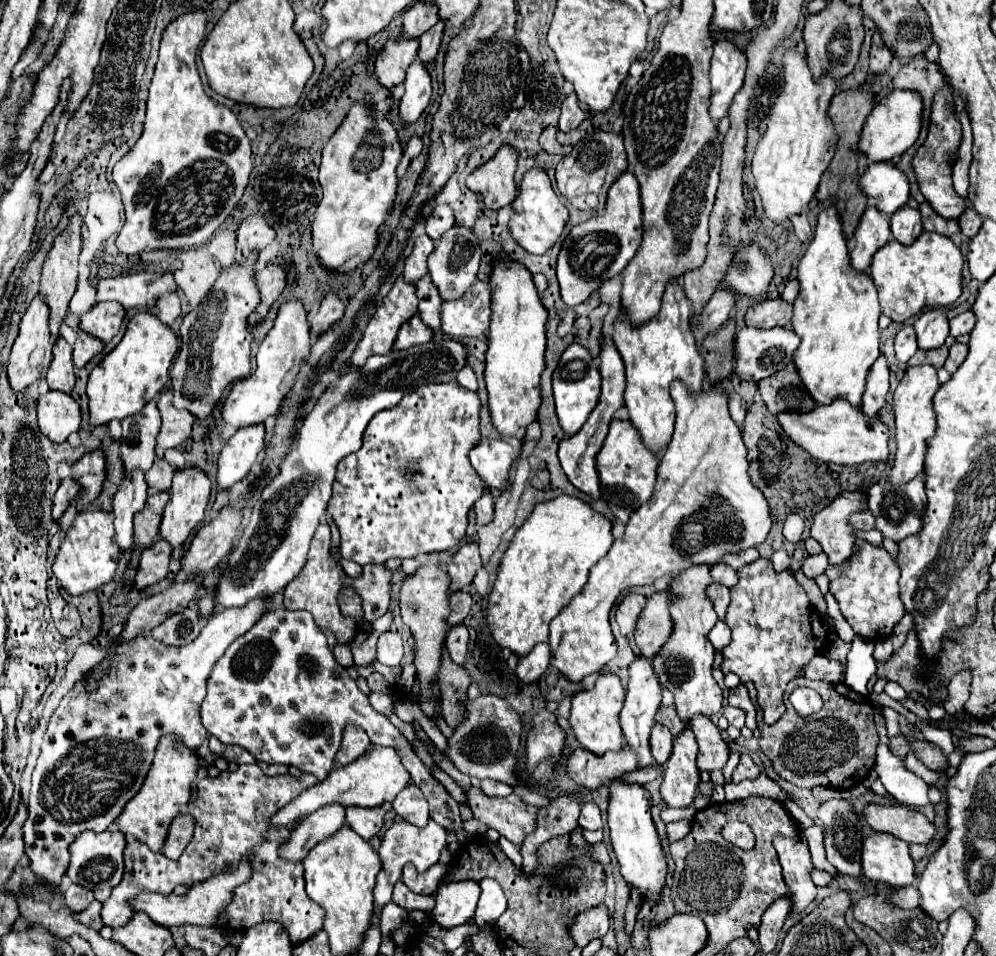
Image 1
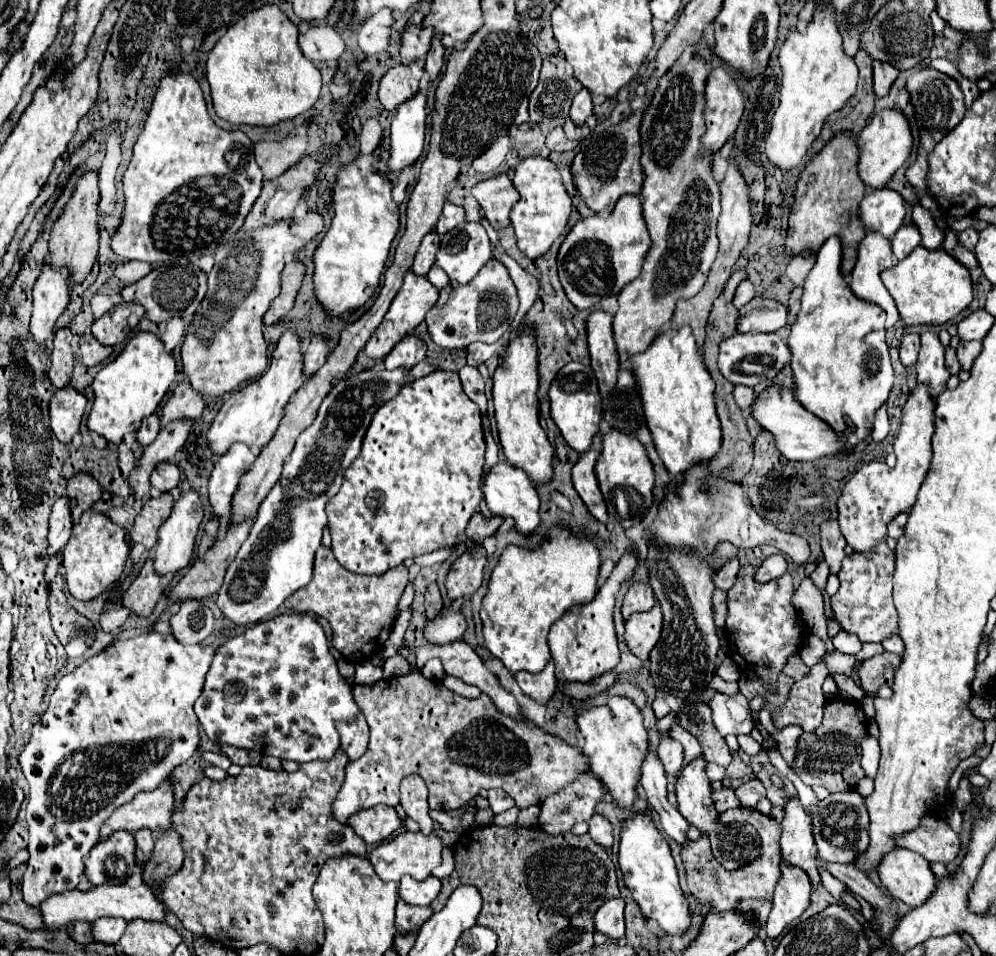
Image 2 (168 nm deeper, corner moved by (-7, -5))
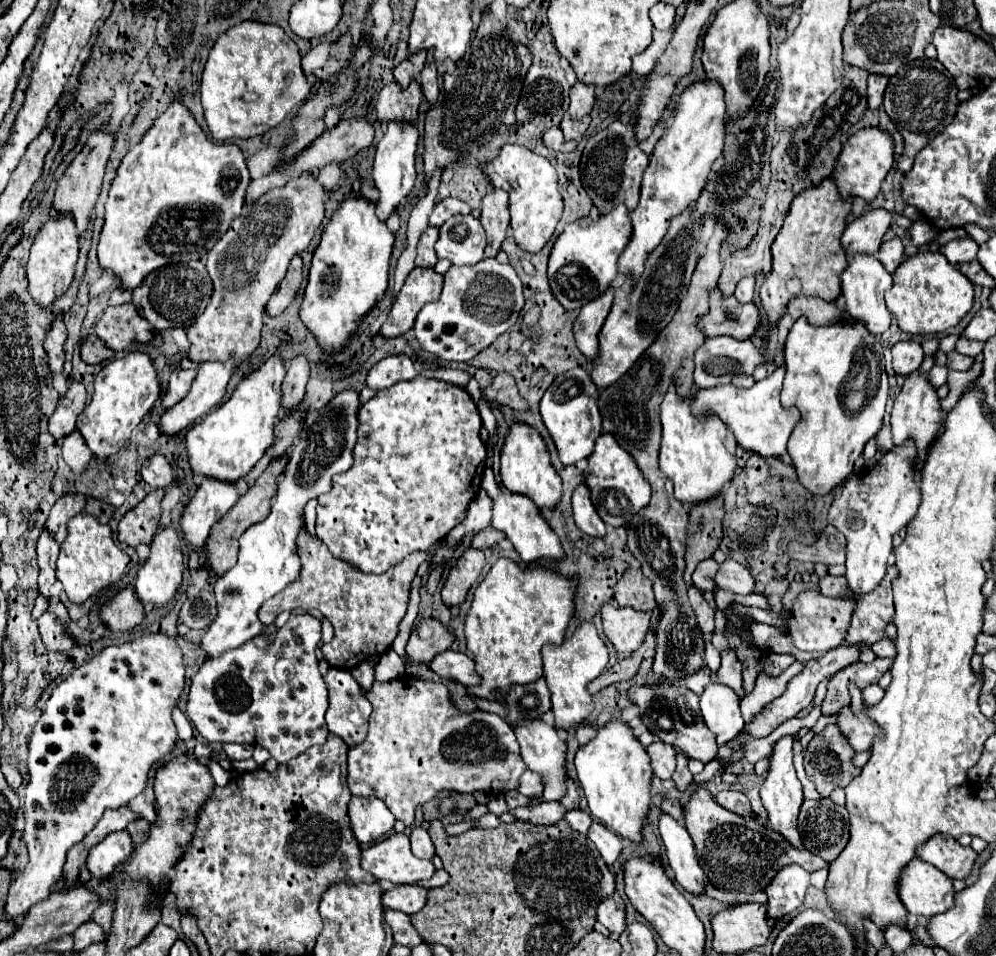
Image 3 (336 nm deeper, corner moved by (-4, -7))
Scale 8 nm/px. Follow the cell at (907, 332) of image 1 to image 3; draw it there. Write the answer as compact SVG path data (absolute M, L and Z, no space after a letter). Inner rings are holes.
M899 341L893 345L891 349L893 353L893 371L897 375L911 375L913 371L917 371L917 367L921 365L925 353L921 349L921 345L917 341Z

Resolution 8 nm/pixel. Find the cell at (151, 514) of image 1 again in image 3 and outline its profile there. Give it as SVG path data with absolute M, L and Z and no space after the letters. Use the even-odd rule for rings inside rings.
M151 489L141 503L137 503L133 509L125 513L125 517L119 521L117 527L117 537L121 543L129 547L151 543L161 519L161 499L163 491Z

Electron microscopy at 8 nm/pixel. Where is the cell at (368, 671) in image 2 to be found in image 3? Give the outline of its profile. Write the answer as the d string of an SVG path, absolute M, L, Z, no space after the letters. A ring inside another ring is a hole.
M387 649L387 651L381 655L379 663L377 663L375 681L389 681L389 679L401 677L401 675L405 675L405 665L403 665L401 657L399 657L395 651Z

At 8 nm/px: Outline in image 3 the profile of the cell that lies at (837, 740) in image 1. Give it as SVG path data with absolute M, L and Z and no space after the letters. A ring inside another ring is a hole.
M827 725L809 741L805 749L805 771L823 797L829 797L835 787L847 787L861 773L853 765L853 755L849 743L841 739L837 725Z

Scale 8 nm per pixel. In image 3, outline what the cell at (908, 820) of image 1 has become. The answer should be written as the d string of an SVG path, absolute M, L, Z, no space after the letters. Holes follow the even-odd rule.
M935 835L929 843L923 843L919 857L947 873L951 879L967 879L977 861L977 853L971 847L963 847L949 835Z

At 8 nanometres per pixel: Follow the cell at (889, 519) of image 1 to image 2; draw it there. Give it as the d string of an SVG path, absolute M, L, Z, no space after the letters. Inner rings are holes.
M898 513L890 523L888 523L888 535L898 539L904 533L904 525L908 521L908 513Z

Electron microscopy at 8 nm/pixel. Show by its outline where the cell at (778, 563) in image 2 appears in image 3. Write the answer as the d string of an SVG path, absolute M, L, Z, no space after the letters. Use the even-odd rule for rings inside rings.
M725 559L717 573L715 573L715 583L719 589L731 591L731 593L741 593L741 595L749 595L753 593L753 577L749 571L745 571L745 567L741 567L737 561L733 559Z

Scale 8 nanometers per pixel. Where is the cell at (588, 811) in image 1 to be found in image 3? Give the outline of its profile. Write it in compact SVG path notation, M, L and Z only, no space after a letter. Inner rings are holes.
M593 821L593 825L589 827L587 837L595 843L595 847L601 853L603 861L607 863L607 867L613 867L613 863L621 855L623 841L617 835L613 835L613 831L609 831L605 825L601 825L597 821Z

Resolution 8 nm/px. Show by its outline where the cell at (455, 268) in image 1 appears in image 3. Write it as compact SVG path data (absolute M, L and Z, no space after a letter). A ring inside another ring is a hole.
M453 215L439 227L435 251L439 259L451 259L453 265L473 265L485 255L485 231L473 215Z

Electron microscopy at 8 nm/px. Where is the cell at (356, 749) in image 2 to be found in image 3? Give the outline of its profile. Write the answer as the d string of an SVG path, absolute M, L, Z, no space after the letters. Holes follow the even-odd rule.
M329 669L323 675L329 691L327 725L329 731L341 737L349 747L361 743L367 735L367 721L371 715L371 703L357 687L347 669Z

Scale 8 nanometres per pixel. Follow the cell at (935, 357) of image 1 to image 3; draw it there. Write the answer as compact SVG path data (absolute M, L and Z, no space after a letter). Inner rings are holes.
M957 351L947 353L947 369L957 369L957 371L967 371L973 365L973 357L965 357Z

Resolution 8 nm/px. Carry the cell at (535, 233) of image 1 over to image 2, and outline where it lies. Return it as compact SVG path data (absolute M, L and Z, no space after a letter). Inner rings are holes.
M544 157L522 159L514 171L512 181L520 193L520 201L514 205L514 209L510 213L510 221L516 231L518 247L530 259L542 257L552 247L552 243L562 235L562 231L568 223L570 211L572 211L570 197L562 187L556 165Z

